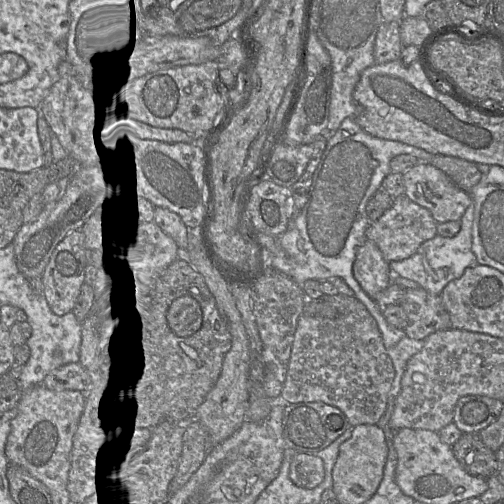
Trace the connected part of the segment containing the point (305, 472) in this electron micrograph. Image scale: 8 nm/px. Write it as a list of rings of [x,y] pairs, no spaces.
[[[298,453],[290,464],[289,479],[299,488],[315,488],[324,479],[323,460],[313,454]]]

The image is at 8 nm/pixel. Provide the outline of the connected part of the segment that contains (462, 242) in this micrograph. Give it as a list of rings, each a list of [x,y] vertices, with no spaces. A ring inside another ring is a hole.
[[[473,202],[466,209],[461,218],[461,228],[453,237],[436,235],[423,242],[417,252],[411,257],[389,263],[391,278],[393,274],[412,280],[433,295],[440,295],[444,287],[452,280],[460,278],[466,268],[478,265],[477,258],[472,251],[472,227],[474,220]]]

